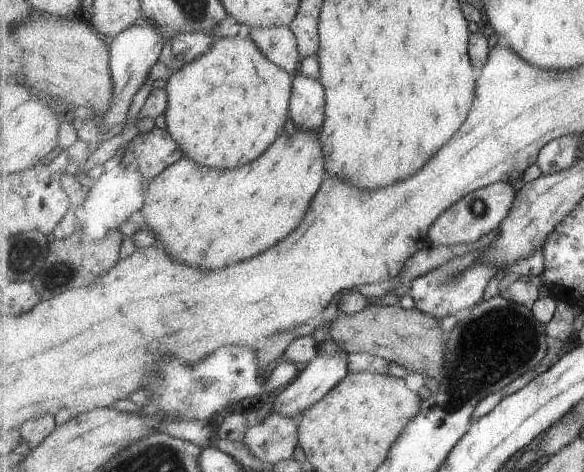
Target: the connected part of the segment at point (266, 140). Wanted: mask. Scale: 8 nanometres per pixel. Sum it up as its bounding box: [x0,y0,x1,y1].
[167,36,295,170]

